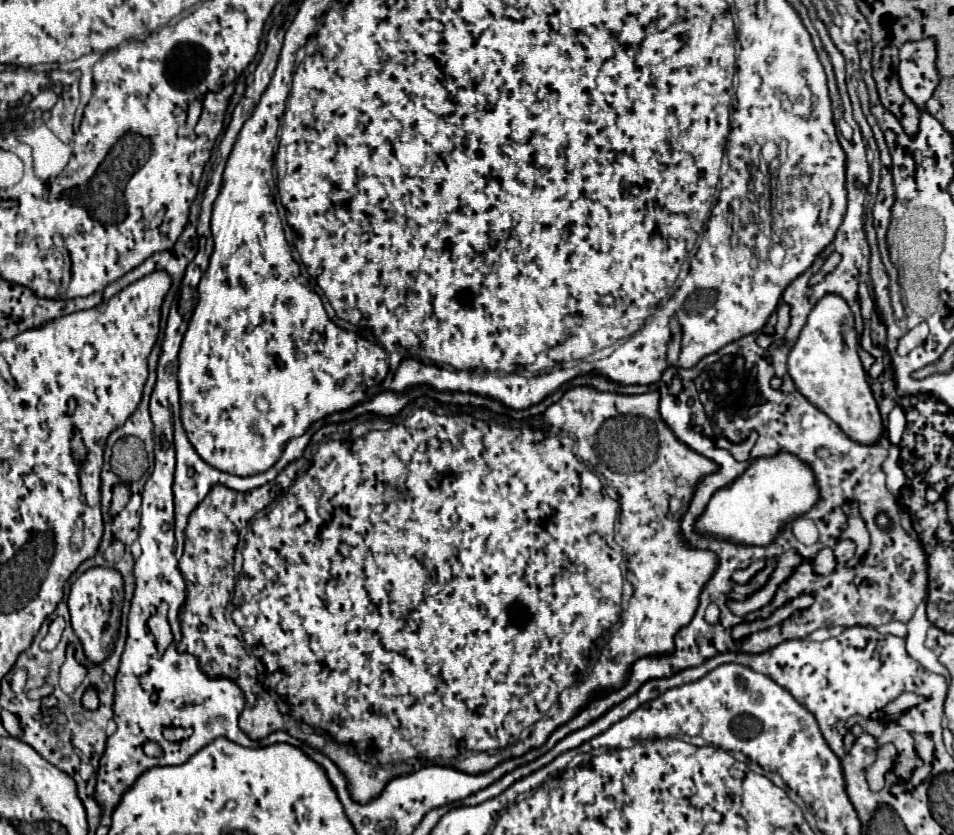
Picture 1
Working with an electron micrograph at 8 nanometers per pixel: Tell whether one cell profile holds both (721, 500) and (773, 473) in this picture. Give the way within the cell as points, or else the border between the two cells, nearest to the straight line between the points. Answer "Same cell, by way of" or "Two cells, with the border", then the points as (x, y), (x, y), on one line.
Same cell, by way of (748, 495)

